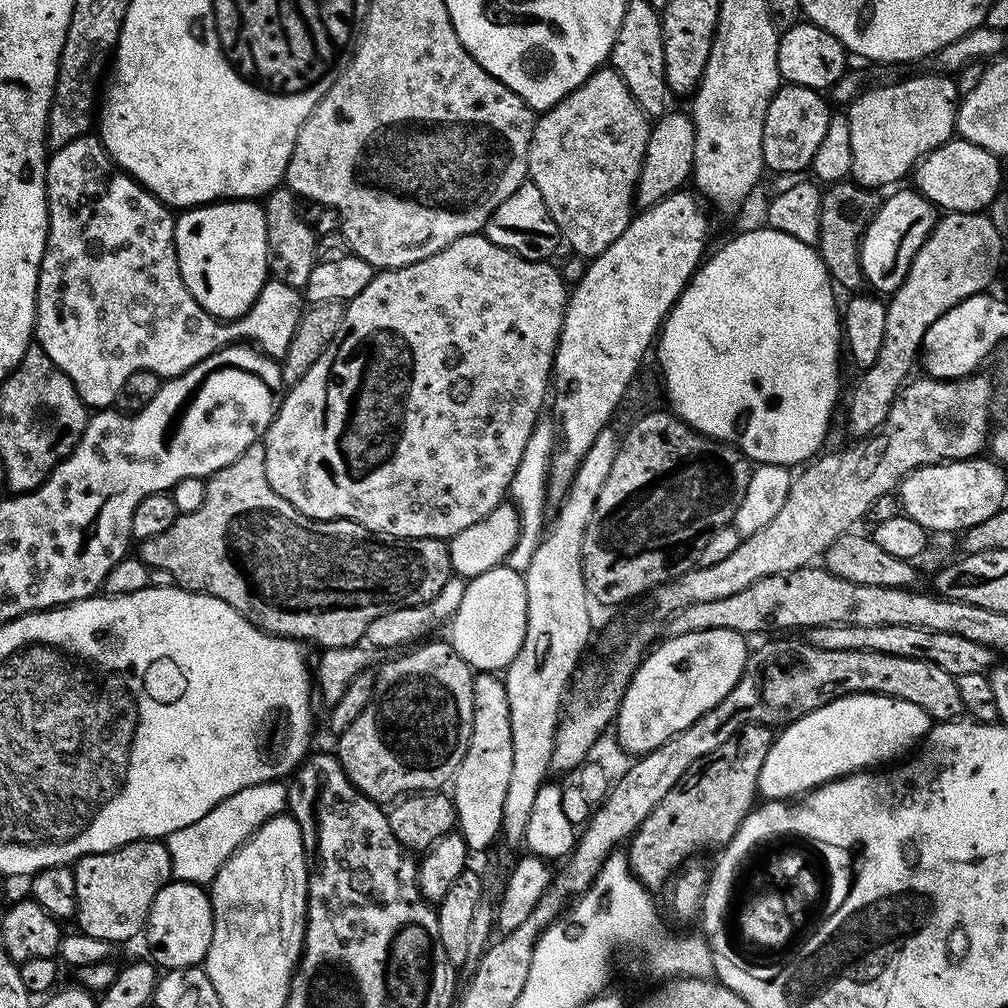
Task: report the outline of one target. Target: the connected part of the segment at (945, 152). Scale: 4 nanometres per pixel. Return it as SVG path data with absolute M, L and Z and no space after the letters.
M953 138L942 146L935 148L930 155L925 156L914 169L916 176L915 191L922 193L931 204L944 212L982 212L988 210L996 198L1001 195L1000 190L1001 157L995 156L990 150L982 146L974 146L974 142Z

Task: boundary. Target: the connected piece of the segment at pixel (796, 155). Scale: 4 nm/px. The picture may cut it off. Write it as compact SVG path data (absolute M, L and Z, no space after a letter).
M784 82L770 98L762 126L762 158L769 173L803 174L811 169L814 154L818 154L822 138L826 138L826 126L830 126L834 114L833 109L828 109L829 101L820 96L823 95L817 89Z

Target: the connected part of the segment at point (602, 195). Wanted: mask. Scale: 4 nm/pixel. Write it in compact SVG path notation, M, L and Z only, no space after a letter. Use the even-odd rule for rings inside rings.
M599 68L582 86L552 108L536 116L536 125L530 138L527 179L542 194L550 218L558 226L563 243L573 248L580 258L602 254L626 230L634 215L636 183L646 154L650 117L634 102L634 94L626 90L626 82L611 68Z

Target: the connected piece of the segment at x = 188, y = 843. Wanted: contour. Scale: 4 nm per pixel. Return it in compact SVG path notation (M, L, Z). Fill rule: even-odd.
M283 779L262 782L258 786L246 786L246 790L238 790L238 794L230 794L210 814L202 814L198 822L190 822L190 826L182 826L182 830L174 830L174 834L166 837L172 880L181 880L201 886L211 885L218 870L234 853L256 833L270 818L281 815L289 807L290 791Z

